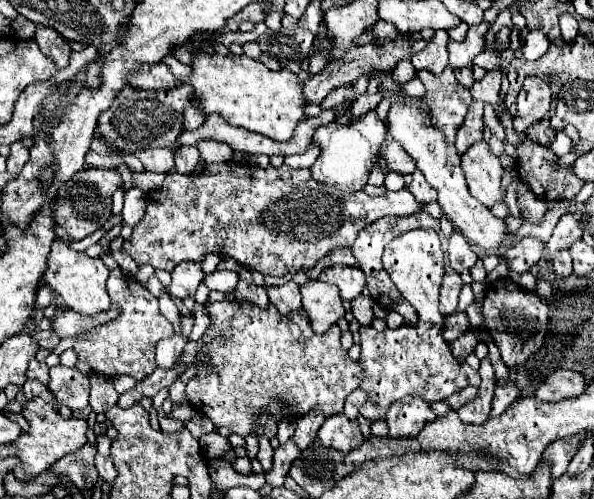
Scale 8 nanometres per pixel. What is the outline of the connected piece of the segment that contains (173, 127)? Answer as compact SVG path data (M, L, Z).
M185 82L173 90L141 90L125 86L111 108L99 116L97 128L103 138L123 154L135 154L153 146L179 152L181 146L177 144L177 140L183 134L183 110L189 102L189 84Z

